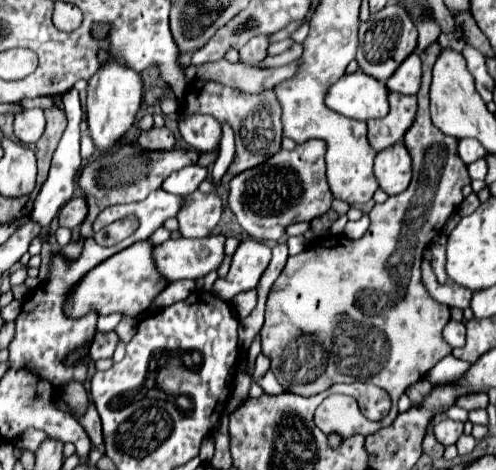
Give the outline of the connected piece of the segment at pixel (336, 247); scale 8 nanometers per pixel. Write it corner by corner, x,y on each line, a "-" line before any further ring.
437,41
431,43
423,53
419,53
419,55
421,55
421,61
423,61
423,83
421,83
421,91
419,91
419,95
417,95
417,97
419,97
419,111
417,111
417,117
415,117
415,121
413,121
413,127
409,127
409,131
405,133
405,147
409,149
409,153
411,153
411,157
413,157
413,181
411,181
411,185
409,185
403,193
389,197
385,203
377,203
377,205
369,211
371,225
369,225
367,233
365,233
361,239
349,241
349,239
345,239
343,235
327,235
325,239
321,237
321,239
313,241
303,253
299,253
299,255
295,255
295,257
289,257
285,269
281,271
279,279
273,283
273,287
271,287
271,291
269,291
269,297
267,297
265,323
263,323
263,329
261,329
263,353
271,359
271,371
275,373
277,381
283,385
285,391
291,391
291,393
309,397
309,395
317,395
317,393
329,389
329,387
335,385
335,383
355,383
355,381
361,381
361,383
373,383
373,385
385,389
385,391
391,395
393,405
391,405
391,411
389,411
387,417
383,417
381,421
349,421
349,423
343,423
343,429
333,431
333,433
337,433
337,435
341,435
341,437
351,437
351,435
355,435
355,433
361,433
361,435
367,437
367,435
375,433
377,429
391,425
393,419
397,417
397,401
399,401
401,393
405,393
405,389
407,389
411,383
415,383
415,381
419,381
421,377
425,377
427,371
429,371
437,361
441,361
445,355
451,353
451,347
447,345
447,341
445,341
443,335
441,335
441,333
443,333
443,327
445,327
445,325
449,323
449,319
451,319
449,307
435,301
435,299
427,293
425,285
421,283
421,271
419,271
421,259
423,259
423,251
427,249
427,245
431,243
431,239
439,233
439,227
443,227
445,221
451,217
451,213
457,211
457,207
459,207
461,201
463,201
461,189
471,183
471,177
469,177
469,173
467,173
467,165
465,165
465,163
459,159
459,155
457,155
457,141
455,141
453,137
443,135
443,133
431,123
431,117
429,117
431,69
433,69
433,63
437,61
439,53
441,53
441,45
439,45

